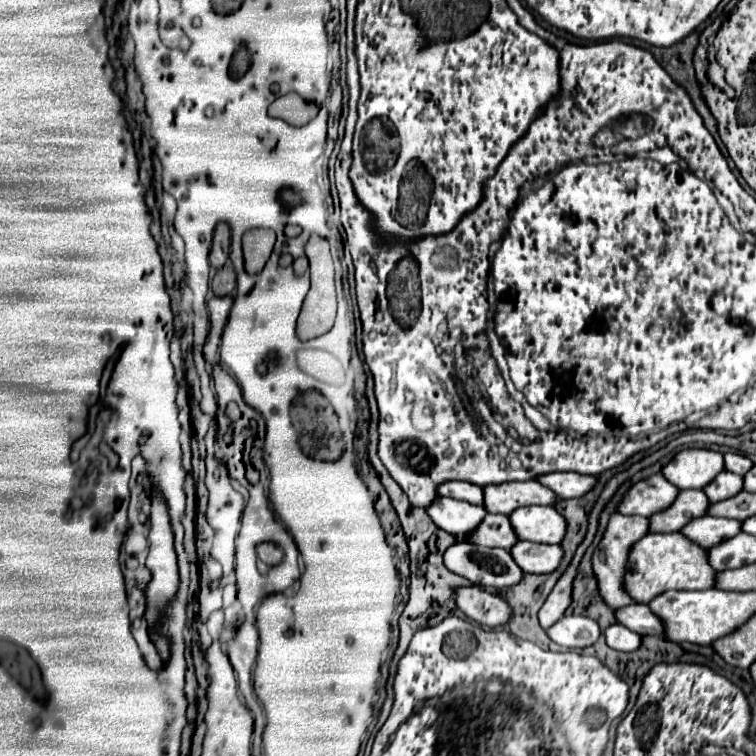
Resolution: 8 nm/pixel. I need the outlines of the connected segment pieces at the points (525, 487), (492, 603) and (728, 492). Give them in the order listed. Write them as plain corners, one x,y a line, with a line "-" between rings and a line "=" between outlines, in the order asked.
510,481
500,485
486,485
484,509
488,513
508,515
524,505
552,505
556,495
538,481
=
478,585
456,587
454,601
466,617
478,621
480,625
498,627
510,619
510,607
506,605
506,601
500,595
488,593
=
730,471
718,473
718,477
712,483
708,483
702,491
706,493
710,503
718,503
718,501
722,501
726,497
732,497
732,495
742,491
742,477
734,475

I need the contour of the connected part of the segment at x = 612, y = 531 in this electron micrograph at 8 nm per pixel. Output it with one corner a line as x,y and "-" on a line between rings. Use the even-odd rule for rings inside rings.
612,513
608,519
606,533
604,533
602,541
598,543
594,557
592,557
592,571
594,571
594,577
598,581
598,591
600,591
602,601
606,605
610,605
612,609
634,603
634,601
630,601
628,593
622,589
622,573
626,571
626,553
628,553
630,545
634,545
634,541
638,541
638,537
644,537
646,533
648,533
648,519
646,517

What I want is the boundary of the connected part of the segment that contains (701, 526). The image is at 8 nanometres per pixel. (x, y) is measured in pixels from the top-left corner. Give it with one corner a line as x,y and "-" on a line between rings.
698,517
696,521
690,521
688,525
682,527
682,535
700,545
702,549
710,549
734,535
738,535
740,521
734,519
720,519
720,517

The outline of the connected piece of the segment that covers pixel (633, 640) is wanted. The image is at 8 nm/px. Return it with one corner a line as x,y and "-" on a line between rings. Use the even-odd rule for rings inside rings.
618,623
610,625
610,627
604,631
604,635
606,635
606,645
608,645
608,647
612,647
612,649
616,649
616,651
626,651
626,653
638,649
640,639
642,639
638,633
632,633
630,629
626,629
626,627
618,625

